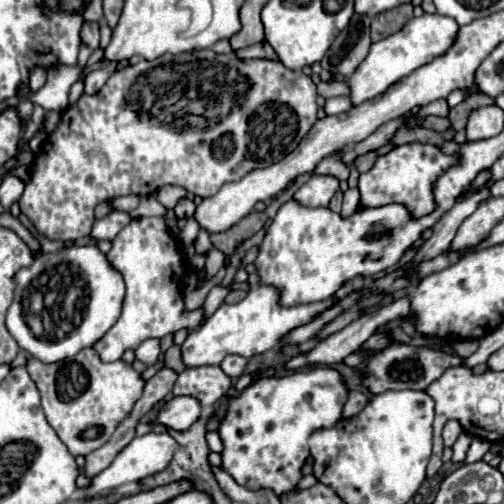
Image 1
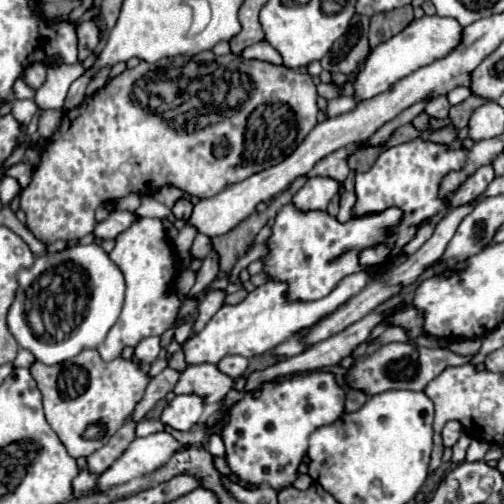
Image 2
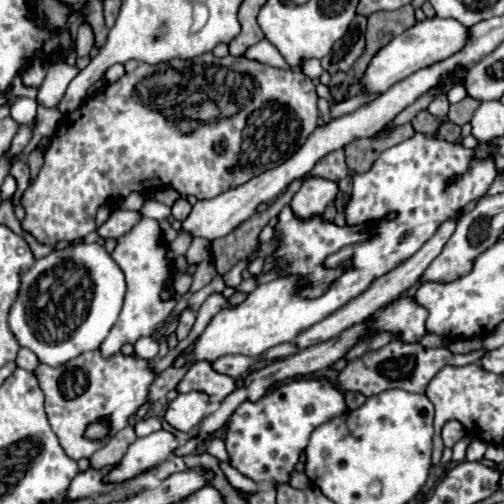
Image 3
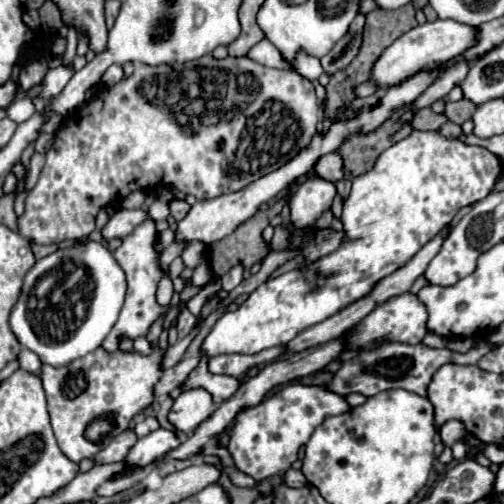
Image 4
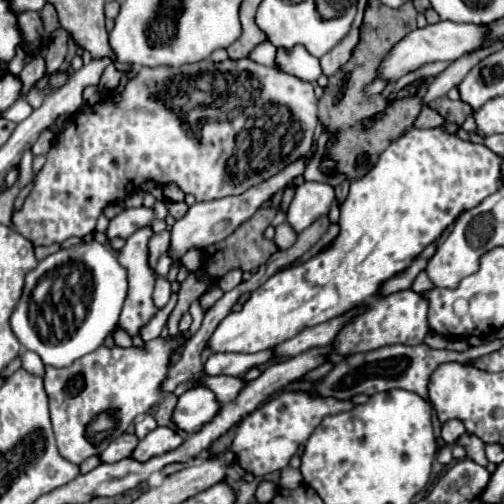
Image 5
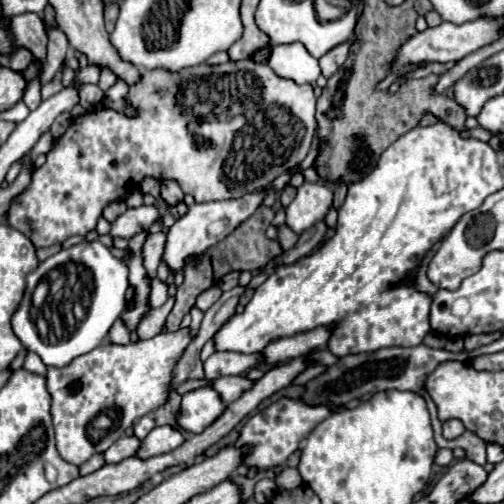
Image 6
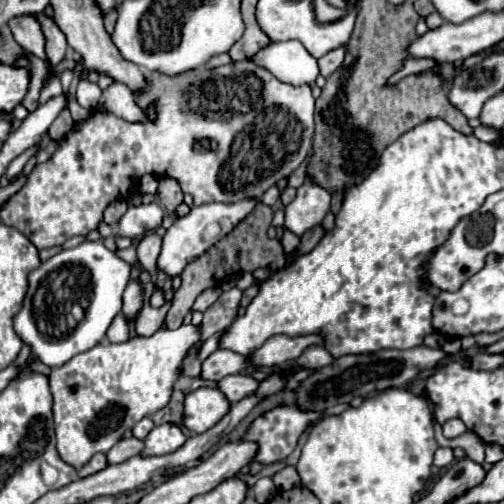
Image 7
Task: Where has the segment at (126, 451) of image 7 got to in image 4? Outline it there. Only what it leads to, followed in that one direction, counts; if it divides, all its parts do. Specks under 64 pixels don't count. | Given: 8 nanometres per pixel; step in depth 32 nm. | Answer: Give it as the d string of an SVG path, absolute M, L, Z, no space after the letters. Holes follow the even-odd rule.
M124 430L118 436L114 436L106 448L102 448L92 460L94 464L112 464L112 462L122 462L124 456L128 454L128 448L136 442L136 434L134 430Z

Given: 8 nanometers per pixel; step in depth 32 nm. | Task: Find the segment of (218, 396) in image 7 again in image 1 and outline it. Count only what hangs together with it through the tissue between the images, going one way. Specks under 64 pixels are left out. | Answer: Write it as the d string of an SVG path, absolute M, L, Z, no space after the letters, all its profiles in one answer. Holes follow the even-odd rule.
M174 396L166 402L158 416L156 424L164 424L172 430L188 430L200 418L200 402L192 396Z

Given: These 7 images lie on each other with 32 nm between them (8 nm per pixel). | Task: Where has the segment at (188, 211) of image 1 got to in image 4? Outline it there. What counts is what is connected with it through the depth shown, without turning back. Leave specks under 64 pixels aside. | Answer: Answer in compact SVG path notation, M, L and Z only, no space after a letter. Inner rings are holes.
M172 200L172 202L170 202L170 210L172 210L172 216L174 216L176 220L182 220L182 218L188 214L190 204L188 204L186 200Z

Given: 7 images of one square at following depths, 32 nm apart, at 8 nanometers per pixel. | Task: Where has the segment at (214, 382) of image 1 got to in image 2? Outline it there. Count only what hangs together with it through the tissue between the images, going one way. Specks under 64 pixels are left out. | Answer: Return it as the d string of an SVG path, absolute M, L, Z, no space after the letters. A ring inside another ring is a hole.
M198 364L198 366L188 366L180 374L174 394L196 394L204 400L204 404L216 404L232 388L234 380L222 374L214 364Z

